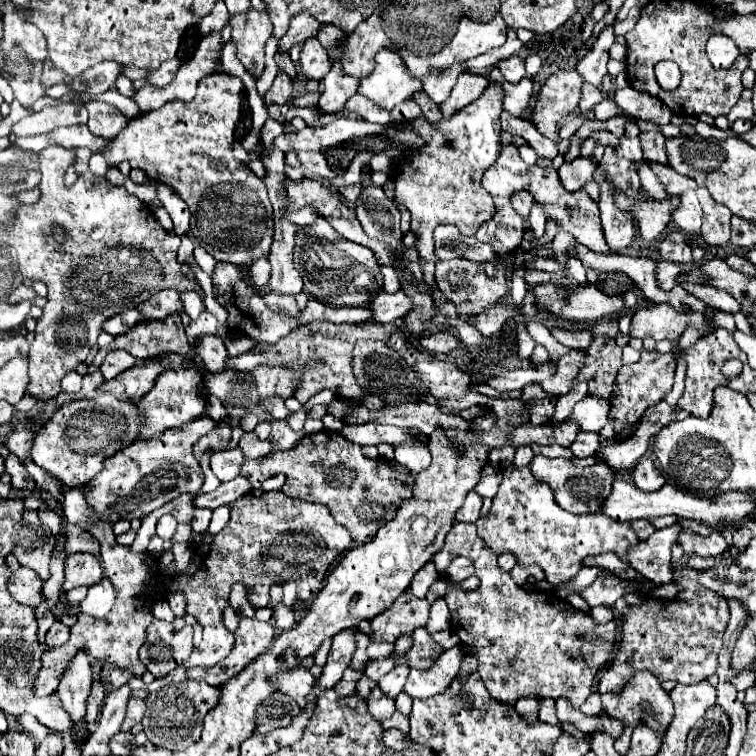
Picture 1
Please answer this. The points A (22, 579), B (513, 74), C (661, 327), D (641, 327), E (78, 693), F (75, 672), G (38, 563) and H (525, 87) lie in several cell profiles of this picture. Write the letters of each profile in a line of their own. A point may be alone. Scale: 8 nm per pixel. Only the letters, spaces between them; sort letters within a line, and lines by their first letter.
A
B
C D
E F
G
H

